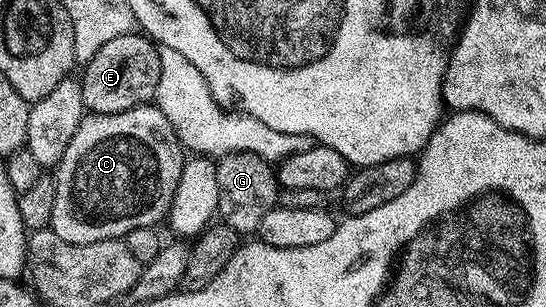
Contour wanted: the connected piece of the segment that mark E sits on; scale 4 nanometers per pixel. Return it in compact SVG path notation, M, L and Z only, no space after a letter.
M120 33L111 42L104 43L96 55L83 66L84 73L80 75L81 94L87 112L98 114L116 114L120 111L134 109L138 105L149 104L158 93L160 67L158 48L145 36L136 37L132 33Z

